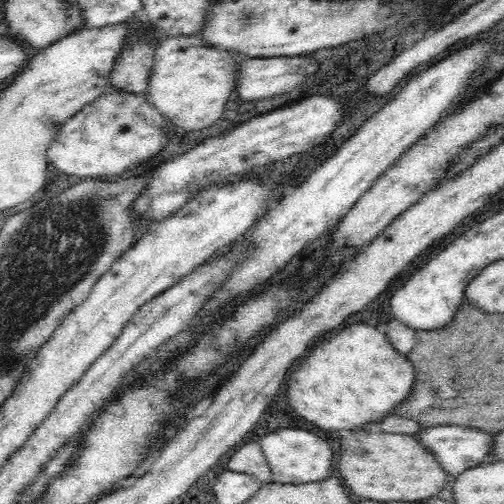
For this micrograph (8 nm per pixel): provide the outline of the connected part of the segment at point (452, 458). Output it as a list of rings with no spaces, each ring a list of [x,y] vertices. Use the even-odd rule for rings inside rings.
[[[458,426],[424,427],[415,437],[436,457],[444,472],[454,476],[487,462],[493,445],[490,432]]]

